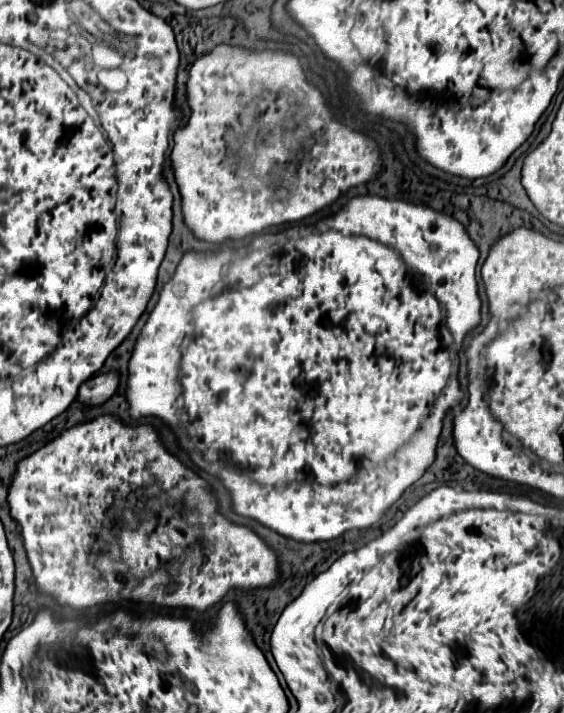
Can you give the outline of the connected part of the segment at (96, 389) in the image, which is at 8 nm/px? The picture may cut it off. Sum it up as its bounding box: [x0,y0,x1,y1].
[78,371,120,405]

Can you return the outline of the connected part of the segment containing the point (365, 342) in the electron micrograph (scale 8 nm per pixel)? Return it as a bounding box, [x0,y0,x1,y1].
[126,195,482,543]

